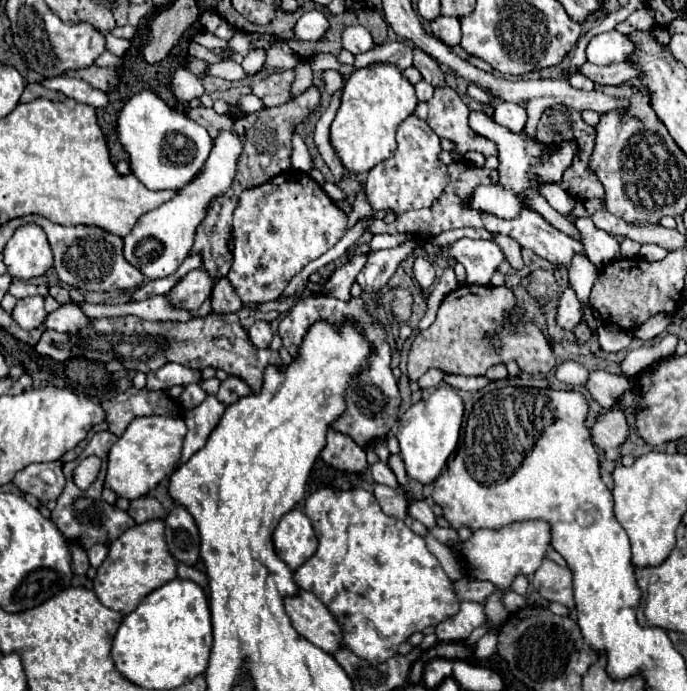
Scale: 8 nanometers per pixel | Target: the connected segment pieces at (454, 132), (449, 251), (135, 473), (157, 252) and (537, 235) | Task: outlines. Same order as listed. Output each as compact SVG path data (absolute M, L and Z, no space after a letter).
M446 85L446 87L436 87L434 97L432 97L430 101L426 101L426 103L418 103L418 107L416 107L416 111L414 111L414 115L420 117L420 119L424 119L424 121L432 127L432 131L434 131L438 137L442 137L442 139L452 139L452 141L458 145L456 151L460 151L462 155L466 155L468 151L480 151L484 157L488 157L488 155L498 155L498 147L494 145L494 141L490 141L490 139L486 139L486 137L474 133L474 131L468 127L468 113L470 113L468 105L466 105L466 103L460 99L460 95L458 95L454 89L450 89L448 85Z
M458 239L454 245L442 247L442 255L450 261L460 261L466 267L468 285L488 285L492 273L504 261L504 253L496 243L474 239Z
M138 417L130 423L124 435L108 451L108 469L104 487L112 489L118 497L138 499L154 489L164 477L168 477L180 459L186 425L182 419L172 417Z
M220 131L218 139L214 141L214 149L208 157L208 161L202 167L202 175L182 187L178 195L164 205L156 207L154 211L142 215L132 231L124 237L124 257L130 265L134 265L144 277L148 279L162 279L172 275L182 261L186 259L192 241L194 241L194 231L204 219L210 203L214 197L224 195L226 189L230 189L236 173L236 161L240 157L242 143L238 135L230 131Z
M526 207L522 209L522 213L514 219L514 221L502 221L500 217L490 217L490 213L480 213L480 227L484 225L486 231L490 233L504 233L504 235L510 235L514 237L524 249L530 249L534 251L536 255L544 257L546 261L550 261L552 265L556 267L570 267L570 261L572 261L572 255L574 253L584 253L582 249L582 243L562 231L558 231L556 227L552 227L540 213L536 213L534 209Z

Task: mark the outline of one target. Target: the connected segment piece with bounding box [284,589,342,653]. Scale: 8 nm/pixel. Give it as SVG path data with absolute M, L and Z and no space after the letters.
M298 589L296 595L284 597L286 613L294 629L326 653L334 653L342 645L342 631L332 613L314 597L314 593Z

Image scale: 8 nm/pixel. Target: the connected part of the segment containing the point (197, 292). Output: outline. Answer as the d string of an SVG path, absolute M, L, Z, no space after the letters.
M202 269L190 271L174 289L168 293L168 301L176 309L186 309L186 311L196 311L212 293L214 281L206 275Z

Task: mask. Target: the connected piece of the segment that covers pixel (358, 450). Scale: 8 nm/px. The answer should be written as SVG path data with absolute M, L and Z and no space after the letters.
M334 429L328 431L328 441L320 451L320 459L334 469L348 473L364 473L368 469L366 449L356 445L352 437L346 437L344 433L338 433Z

